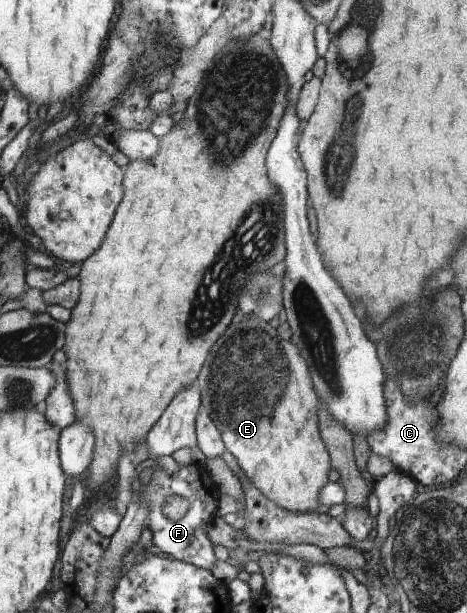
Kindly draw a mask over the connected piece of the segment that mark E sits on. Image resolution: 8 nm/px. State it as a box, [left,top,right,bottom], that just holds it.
[197,315,332,511]

